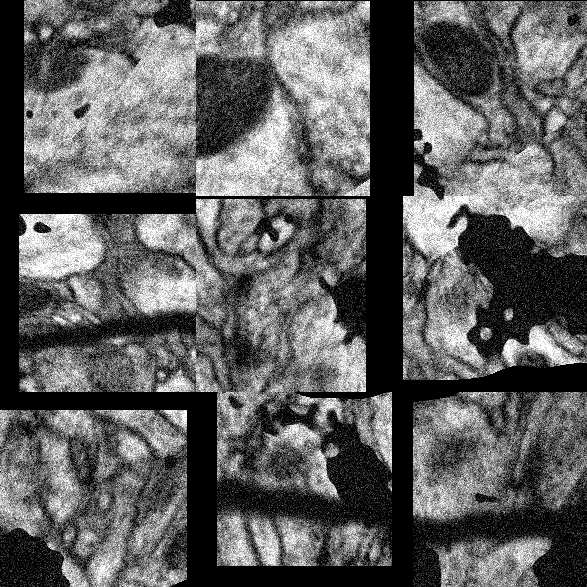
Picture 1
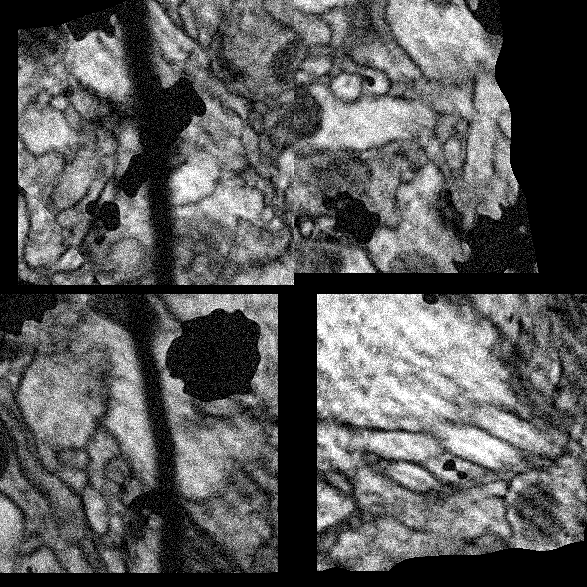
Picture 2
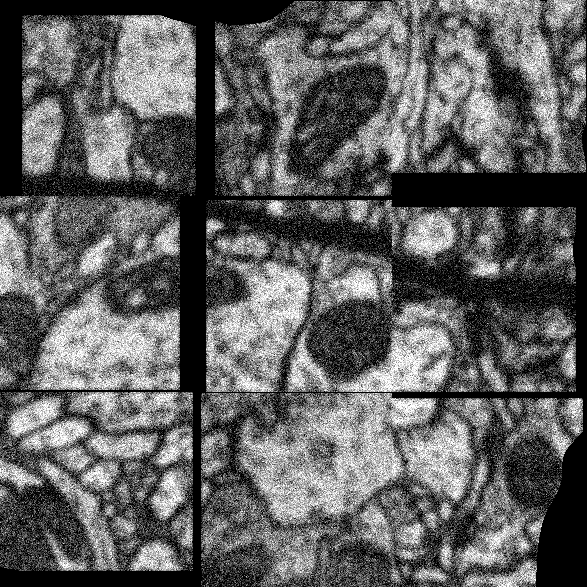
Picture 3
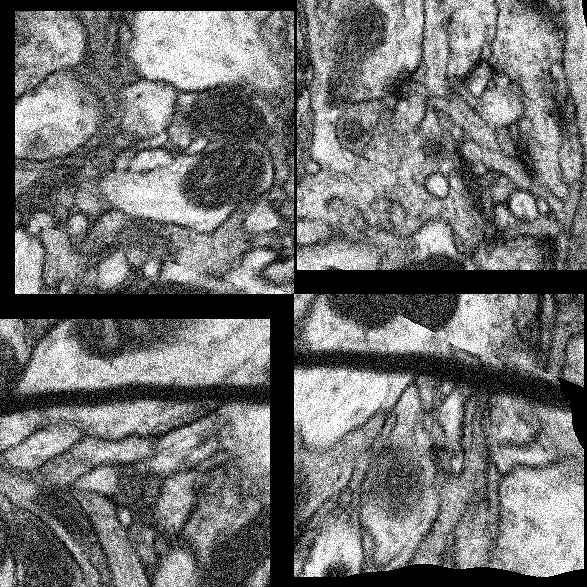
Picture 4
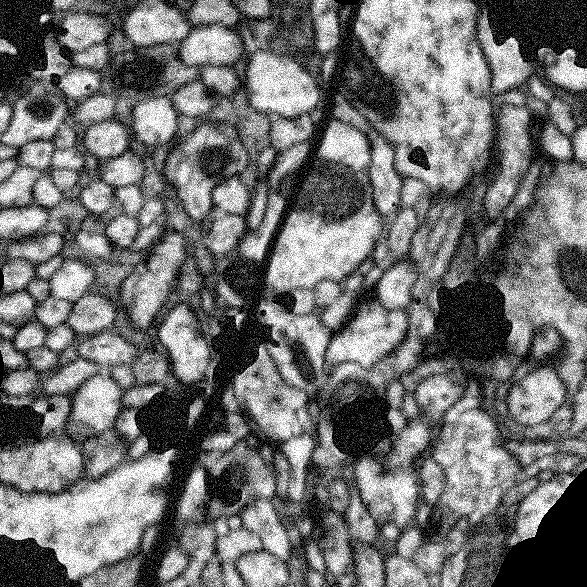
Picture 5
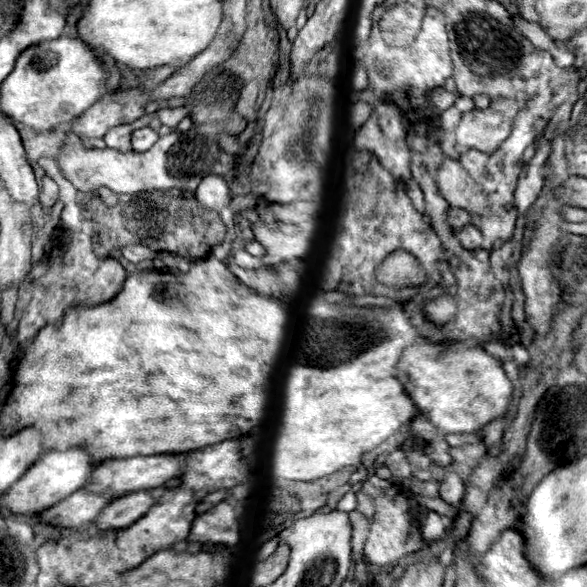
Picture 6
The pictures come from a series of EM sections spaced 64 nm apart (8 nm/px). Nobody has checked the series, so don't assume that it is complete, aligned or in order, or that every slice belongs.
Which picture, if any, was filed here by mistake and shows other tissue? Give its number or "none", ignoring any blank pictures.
5

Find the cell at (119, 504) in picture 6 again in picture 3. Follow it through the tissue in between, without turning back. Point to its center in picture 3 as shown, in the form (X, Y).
(100, 476)

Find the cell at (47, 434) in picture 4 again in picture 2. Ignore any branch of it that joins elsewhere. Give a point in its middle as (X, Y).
(470, 442)

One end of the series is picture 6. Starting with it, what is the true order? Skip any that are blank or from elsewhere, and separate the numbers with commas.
6, 2, 1, 4, 3

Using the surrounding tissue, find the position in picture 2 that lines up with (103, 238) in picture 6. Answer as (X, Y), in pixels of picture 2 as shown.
(390, 204)

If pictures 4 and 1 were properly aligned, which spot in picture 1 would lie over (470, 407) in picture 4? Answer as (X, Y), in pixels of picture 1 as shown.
(537, 123)

